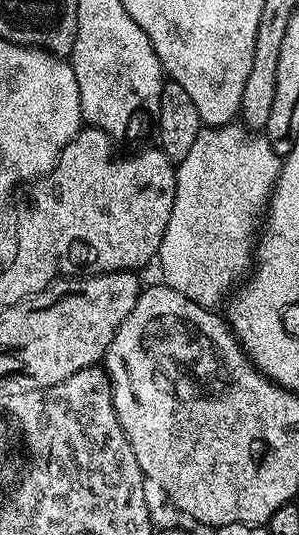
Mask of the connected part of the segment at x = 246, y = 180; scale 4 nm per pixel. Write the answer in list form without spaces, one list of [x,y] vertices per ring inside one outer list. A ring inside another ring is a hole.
[[[230,124],[227,126],[218,126],[216,128],[203,126],[195,141],[191,144],[191,149],[184,156],[183,160],[176,165],[176,190],[175,201],[171,208],[171,217],[167,222],[167,230],[163,234],[163,240],[160,242],[158,250],[157,265],[161,268],[162,283],[175,291],[187,296],[189,300],[194,300],[200,306],[209,309],[217,308],[217,305],[224,303],[226,299],[234,293],[235,287],[250,273],[251,267],[255,262],[255,233],[253,229],[258,229],[259,219],[263,211],[269,205],[269,197],[272,196],[274,188],[277,186],[277,177],[281,174],[282,155],[275,152],[275,148],[265,138],[264,133],[254,132],[250,127],[244,124]]]

